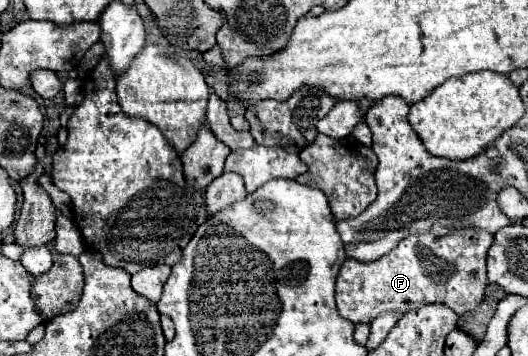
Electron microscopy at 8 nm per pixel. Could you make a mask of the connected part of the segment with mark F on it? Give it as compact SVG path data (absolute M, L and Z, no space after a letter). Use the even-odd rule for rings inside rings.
M457 228L447 236L433 236L433 232L409 234L375 262L347 258L335 282L337 310L355 324L371 322L383 310L409 312L429 302L441 302L453 312L465 314L483 300L487 286L485 256L491 244L493 234L487 230ZM433 256L439 260L433 260Z

